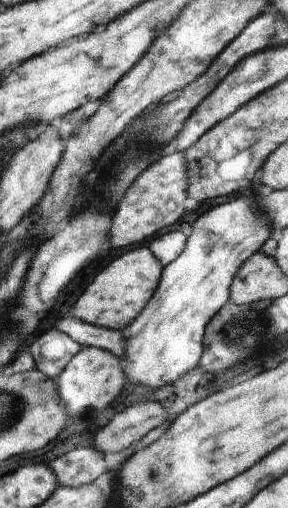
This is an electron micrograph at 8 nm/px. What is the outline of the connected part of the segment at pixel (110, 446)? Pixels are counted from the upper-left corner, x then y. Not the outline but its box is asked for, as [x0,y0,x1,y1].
[93,401,163,453]

